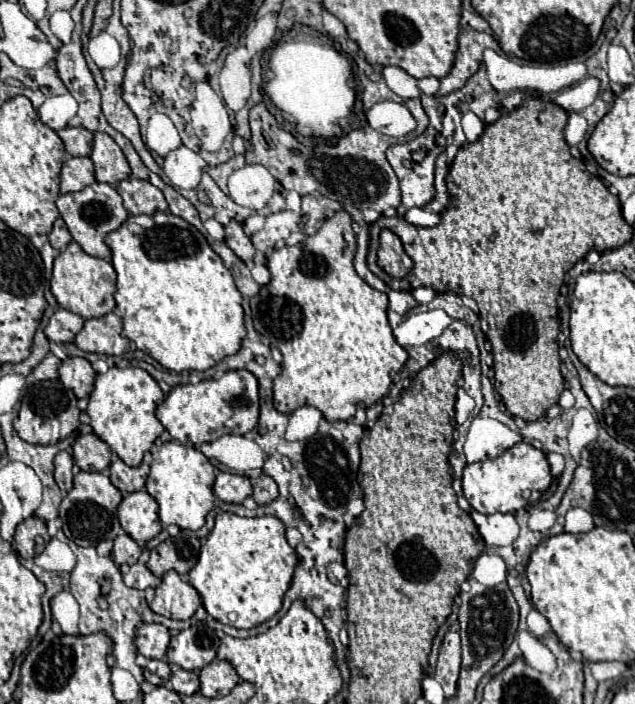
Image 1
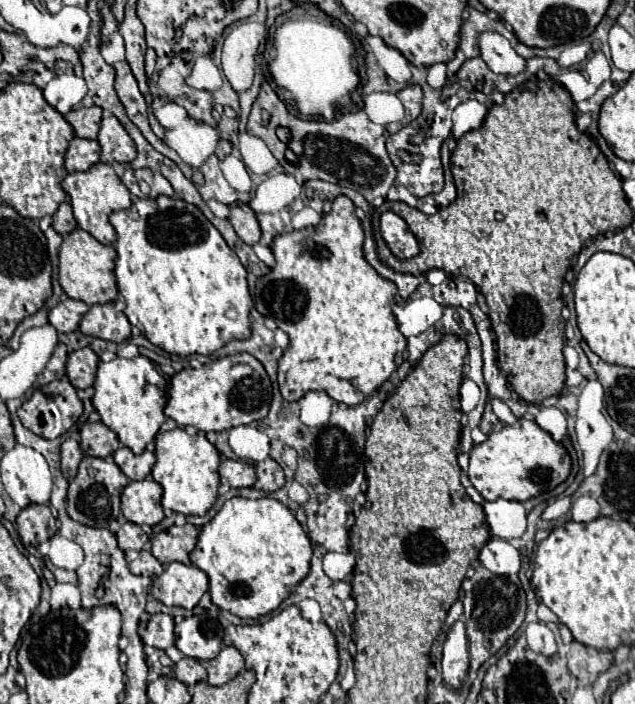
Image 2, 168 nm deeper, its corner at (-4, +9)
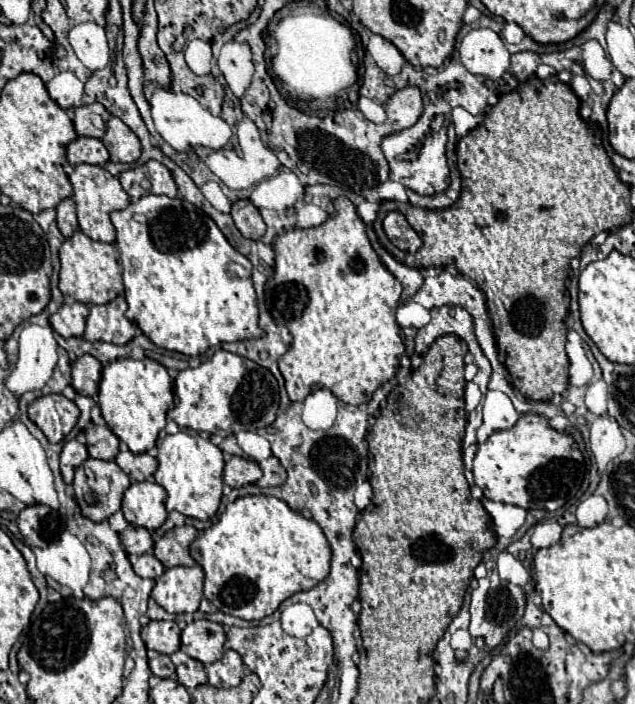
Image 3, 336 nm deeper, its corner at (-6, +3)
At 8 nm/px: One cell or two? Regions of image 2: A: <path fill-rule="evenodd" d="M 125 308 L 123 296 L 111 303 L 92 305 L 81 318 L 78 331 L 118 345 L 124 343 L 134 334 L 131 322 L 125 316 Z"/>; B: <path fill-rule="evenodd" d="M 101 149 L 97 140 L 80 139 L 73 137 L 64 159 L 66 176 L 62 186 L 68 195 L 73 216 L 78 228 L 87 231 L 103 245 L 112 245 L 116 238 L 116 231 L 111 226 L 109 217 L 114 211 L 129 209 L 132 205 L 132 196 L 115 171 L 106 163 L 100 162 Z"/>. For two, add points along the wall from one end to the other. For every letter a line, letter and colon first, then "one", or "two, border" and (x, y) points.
A: one
B: two, border (100, 162), (86, 170), (76, 170), (66, 174)

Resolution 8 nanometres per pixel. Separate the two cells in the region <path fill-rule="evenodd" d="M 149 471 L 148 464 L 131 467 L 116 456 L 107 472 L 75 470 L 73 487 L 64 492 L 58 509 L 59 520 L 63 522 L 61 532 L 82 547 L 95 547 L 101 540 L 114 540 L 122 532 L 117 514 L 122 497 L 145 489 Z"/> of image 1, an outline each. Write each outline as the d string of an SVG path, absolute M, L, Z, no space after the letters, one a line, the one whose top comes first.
M115 456L107 473L112 484L124 496L145 489L149 471L150 466L148 464L142 463L139 466L131 467Z
M75 470L73 487L64 492L58 517L63 522L62 533L82 547L95 547L101 540L114 540L122 532L118 506L123 497L119 489L112 484L106 471L87 472Z

